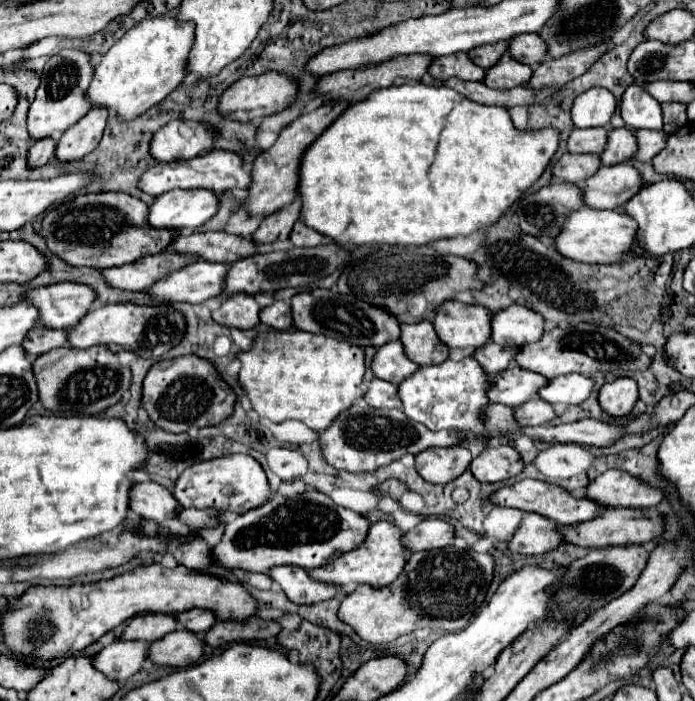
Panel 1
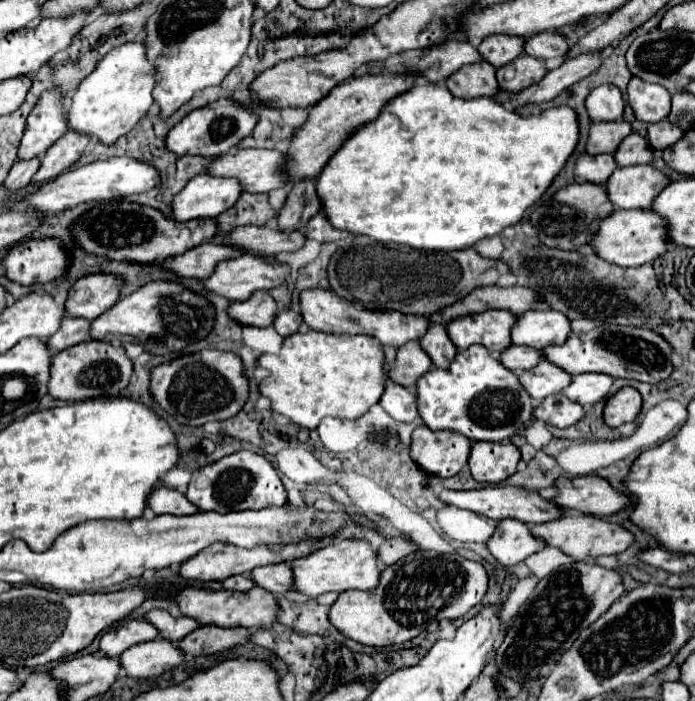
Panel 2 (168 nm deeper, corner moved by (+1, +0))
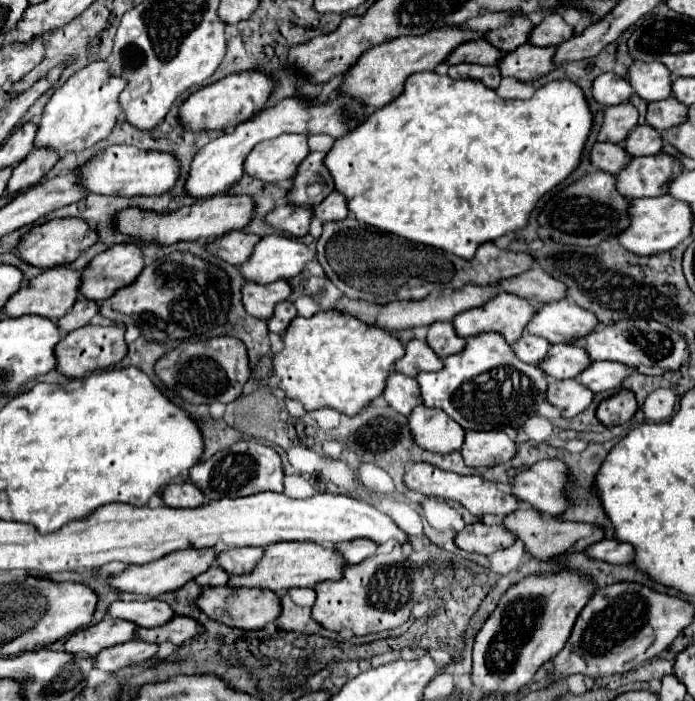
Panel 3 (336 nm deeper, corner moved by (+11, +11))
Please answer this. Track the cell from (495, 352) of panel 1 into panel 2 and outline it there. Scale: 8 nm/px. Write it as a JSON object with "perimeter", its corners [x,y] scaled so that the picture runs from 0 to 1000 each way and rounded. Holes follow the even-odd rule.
{"perimeter":[[[734,492],[728,501],[719,504],[719,518],[740,532],[771,524],[777,512],[780,512],[777,501],[757,495],[757,492]]]}

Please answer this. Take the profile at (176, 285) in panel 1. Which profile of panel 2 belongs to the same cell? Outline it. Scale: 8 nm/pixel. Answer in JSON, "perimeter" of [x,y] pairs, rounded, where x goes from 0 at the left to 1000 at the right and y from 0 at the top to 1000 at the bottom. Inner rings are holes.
{"perimeter":[[[342,364],[337,369],[322,369],[308,381],[308,389],[291,401],[294,415],[319,421],[331,429],[348,429],[368,412],[400,409],[417,389],[414,378],[383,375],[380,367]]]}

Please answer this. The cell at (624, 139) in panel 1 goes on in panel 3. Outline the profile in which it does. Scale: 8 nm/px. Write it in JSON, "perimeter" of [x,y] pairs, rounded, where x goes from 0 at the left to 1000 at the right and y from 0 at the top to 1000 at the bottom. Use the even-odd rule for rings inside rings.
{"perimeter":[[[915,180],[895,205],[906,223],[938,223],[953,214],[953,191],[938,180]]]}

